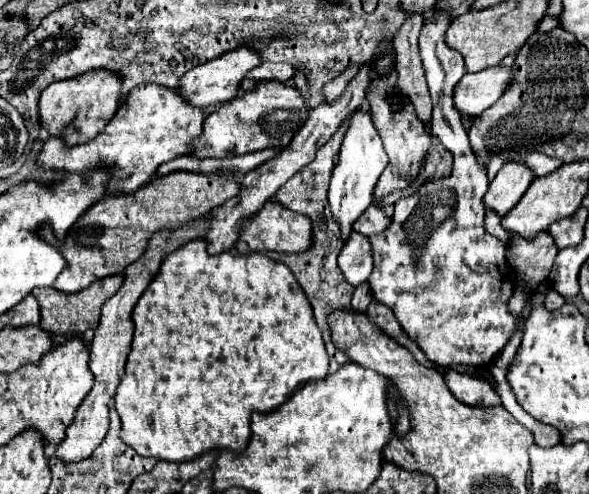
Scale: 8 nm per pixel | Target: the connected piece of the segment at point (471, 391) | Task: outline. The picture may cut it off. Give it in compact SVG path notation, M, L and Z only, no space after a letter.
M447 371L445 383L447 383L449 391L453 391L453 395L457 399L461 399L461 403L479 405L479 407L501 405L501 399L495 393L495 389L491 387L491 383L481 381L479 377L463 375L463 373L457 373L457 371Z

